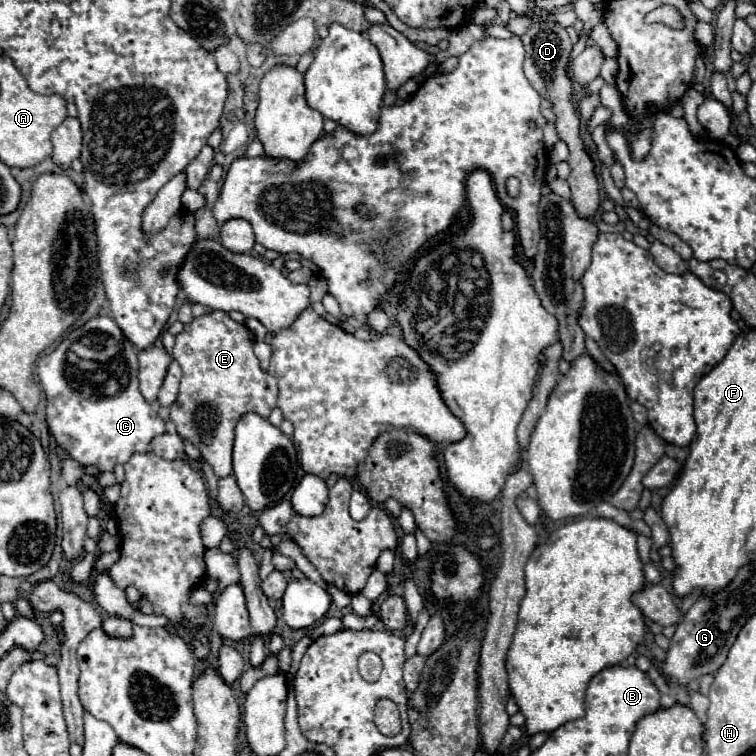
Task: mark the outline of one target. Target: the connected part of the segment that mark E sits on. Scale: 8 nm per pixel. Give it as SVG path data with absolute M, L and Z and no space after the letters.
M214 311L184 325L172 349L184 375L180 395L170 407L170 419L176 423L178 435L202 451L218 477L232 473L232 441L238 419L248 411L268 417L278 401L278 385L260 369L252 347L254 333L244 323L232 321L224 311Z

